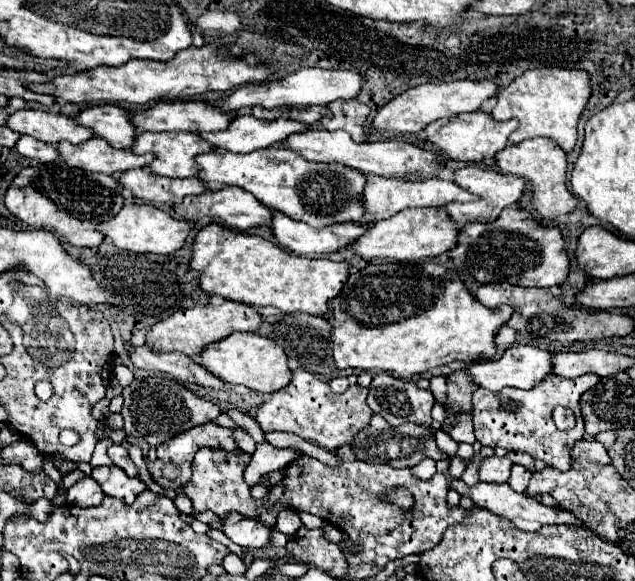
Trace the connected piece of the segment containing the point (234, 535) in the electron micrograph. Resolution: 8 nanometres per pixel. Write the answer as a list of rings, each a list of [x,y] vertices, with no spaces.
[[[244,518],[236,524],[228,524],[224,522],[222,524],[222,532],[238,546],[244,546],[244,548],[262,548],[262,546],[268,546],[268,540],[270,540],[270,528],[266,528],[260,520],[254,520],[254,518]]]

